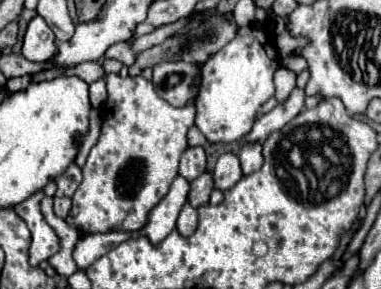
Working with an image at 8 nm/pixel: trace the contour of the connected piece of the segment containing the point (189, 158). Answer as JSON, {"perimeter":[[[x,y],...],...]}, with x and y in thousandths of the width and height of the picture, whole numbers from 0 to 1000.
{"perimeter":[[[491,509],[491,522],[475,543],[470,606],[486,612],[491,626],[507,626],[538,592],[538,578],[543,578],[543,550],[533,509]]]}

